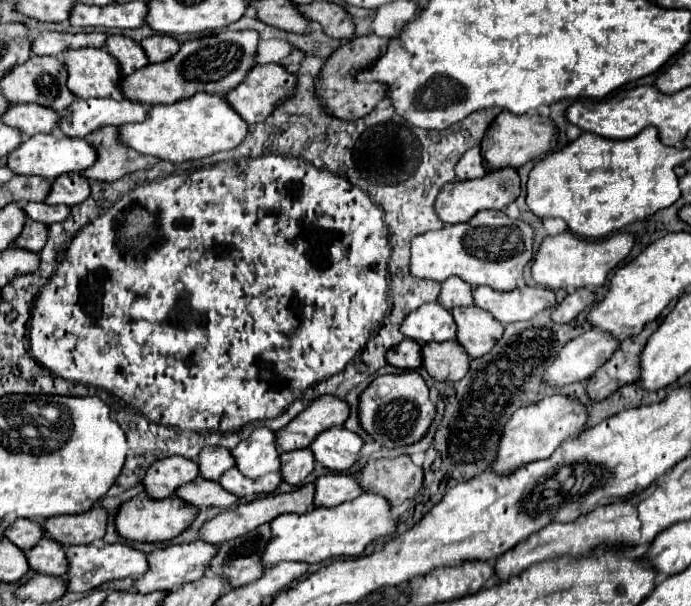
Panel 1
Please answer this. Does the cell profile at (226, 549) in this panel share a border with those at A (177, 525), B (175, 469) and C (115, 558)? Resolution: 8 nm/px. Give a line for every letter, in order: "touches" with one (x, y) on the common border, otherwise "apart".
A: apart
B: apart
C: apart

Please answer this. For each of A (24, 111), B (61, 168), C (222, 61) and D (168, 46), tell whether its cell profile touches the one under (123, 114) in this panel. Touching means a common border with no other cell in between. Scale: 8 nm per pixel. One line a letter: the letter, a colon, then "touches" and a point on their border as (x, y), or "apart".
A: touches (60, 123)
B: touches (73, 136)
C: touches (137, 101)
D: apart

